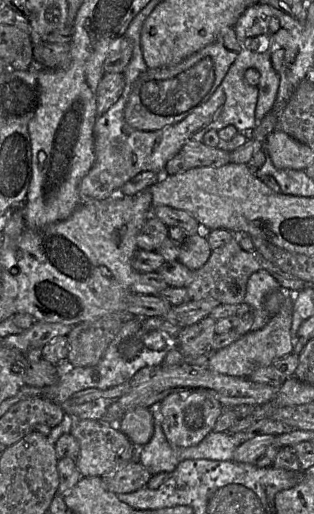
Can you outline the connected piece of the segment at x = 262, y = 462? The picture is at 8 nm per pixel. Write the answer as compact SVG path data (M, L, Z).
M260 435L243 442L235 449L232 460L258 468L272 466L280 449L276 445L275 437L276 435Z

